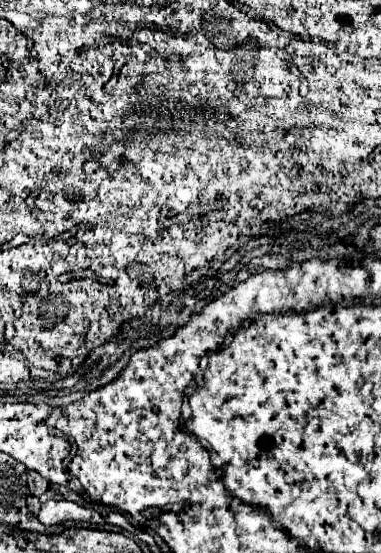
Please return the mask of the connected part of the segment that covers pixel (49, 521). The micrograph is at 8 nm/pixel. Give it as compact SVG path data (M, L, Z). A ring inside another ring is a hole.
M49 500L41 506L39 510L39 522L43 526L53 526L53 524L63 524L63 522L89 522L93 524L95 512L79 506L77 502L67 502L67 500Z

